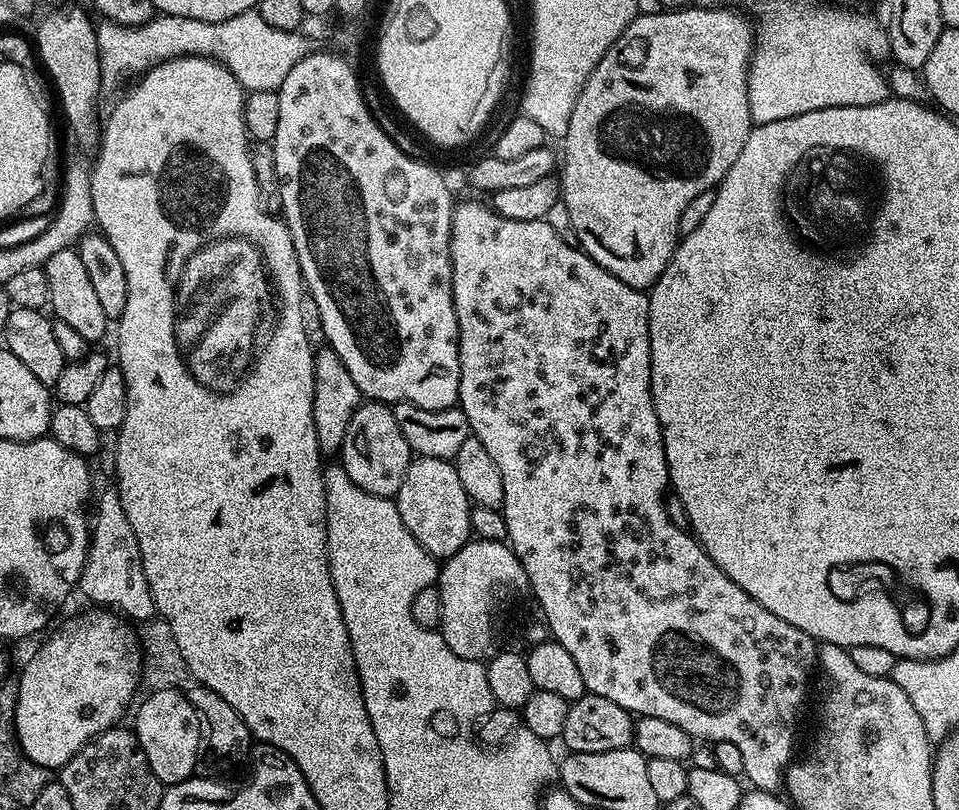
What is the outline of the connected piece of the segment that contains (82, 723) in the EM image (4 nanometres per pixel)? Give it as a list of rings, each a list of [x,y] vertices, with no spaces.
[[[92,610],[96,612],[84,612],[81,616],[72,616],[32,657],[28,660],[28,665],[24,668],[24,673],[18,676],[20,685],[18,686],[18,698],[16,699],[16,741],[20,744],[20,749],[26,754],[30,762],[49,770],[59,770],[64,767],[82,746],[86,746],[95,736],[103,734],[107,728],[119,725],[124,716],[124,711],[128,708],[128,703],[132,700],[132,695],[136,692],[136,684],[141,683],[140,678],[140,645],[137,633],[133,625],[127,619],[121,618],[111,610]]]

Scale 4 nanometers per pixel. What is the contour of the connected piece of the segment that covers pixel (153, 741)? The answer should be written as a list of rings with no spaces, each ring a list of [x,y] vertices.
[[[158,688],[147,693],[148,697],[136,712],[134,731],[150,770],[165,786],[180,784],[189,779],[196,768],[196,755],[202,752],[202,725],[200,716],[190,706],[187,695],[175,688]]]

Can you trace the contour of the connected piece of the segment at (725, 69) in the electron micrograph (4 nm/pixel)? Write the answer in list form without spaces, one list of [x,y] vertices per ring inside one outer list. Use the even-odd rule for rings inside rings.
[[[685,6],[675,10],[645,11],[637,15],[630,26],[606,50],[606,54],[594,66],[590,78],[586,78],[586,86],[578,94],[578,102],[574,102],[574,114],[570,129],[572,152],[562,158],[564,176],[562,175],[562,202],[570,214],[572,229],[576,232],[576,244],[598,266],[602,266],[614,278],[618,278],[626,286],[641,290],[651,289],[656,279],[663,274],[666,266],[672,261],[672,255],[680,236],[680,219],[682,210],[698,198],[700,192],[711,192],[719,185],[720,179],[734,166],[734,158],[746,146],[746,138],[752,133],[754,121],[750,114],[752,103],[748,100],[748,62],[752,59],[754,47],[754,24],[740,12],[732,8],[692,8]]]

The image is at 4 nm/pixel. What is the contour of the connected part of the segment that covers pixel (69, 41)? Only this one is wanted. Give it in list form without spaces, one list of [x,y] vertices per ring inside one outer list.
[[[67,2],[61,6],[61,8],[52,8],[48,13],[45,14],[44,17],[41,18],[40,21],[36,24],[36,36],[34,35],[34,51],[38,57],[39,63],[42,65],[43,71],[44,68],[48,71],[48,76],[50,79],[56,83],[56,96],[60,99],[60,108],[64,111],[64,116],[68,119],[68,128],[73,132],[74,135],[77,136],[78,139],[81,140],[84,144],[92,144],[95,145],[98,140],[98,120],[96,124],[96,99],[100,96],[100,91],[102,91],[102,85],[100,83],[100,59],[98,58],[98,42],[96,41],[96,27],[94,25],[93,20],[91,21],[89,18],[89,13],[85,11],[83,8],[79,8],[78,5],[73,2]]]

